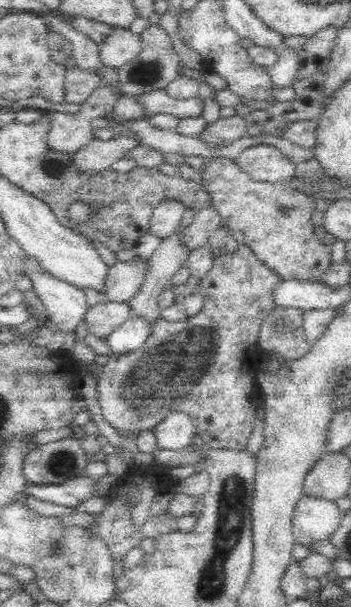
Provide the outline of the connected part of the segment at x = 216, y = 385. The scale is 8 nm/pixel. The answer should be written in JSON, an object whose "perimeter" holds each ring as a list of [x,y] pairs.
{"perimeter":[[[240,244],[238,249],[233,253],[226,254],[211,254],[214,264],[208,273],[208,276],[204,280],[199,281],[197,292],[202,295],[204,306],[202,306],[202,312],[196,314],[196,316],[190,316],[182,319],[175,324],[171,324],[163,317],[158,317],[155,320],[154,328],[152,328],[152,334],[144,341],[144,344],[137,348],[134,352],[124,354],[112,354],[108,364],[103,367],[102,372],[98,374],[97,378],[97,393],[99,394],[99,405],[101,408],[101,415],[104,419],[104,423],[109,424],[117,434],[128,434],[130,438],[140,436],[142,432],[152,431],[153,428],[162,422],[170,412],[180,410],[187,412],[188,415],[195,420],[196,427],[198,427],[197,434],[204,441],[206,447],[212,449],[244,449],[248,445],[248,439],[250,438],[254,422],[256,420],[256,407],[258,406],[261,397],[256,390],[254,374],[261,370],[258,366],[258,356],[260,352],[257,350],[257,332],[262,322],[263,316],[276,304],[273,303],[271,297],[271,288],[282,279],[276,273],[272,272],[262,262],[258,261],[256,257],[252,255],[252,250],[246,248],[243,244]]]}

